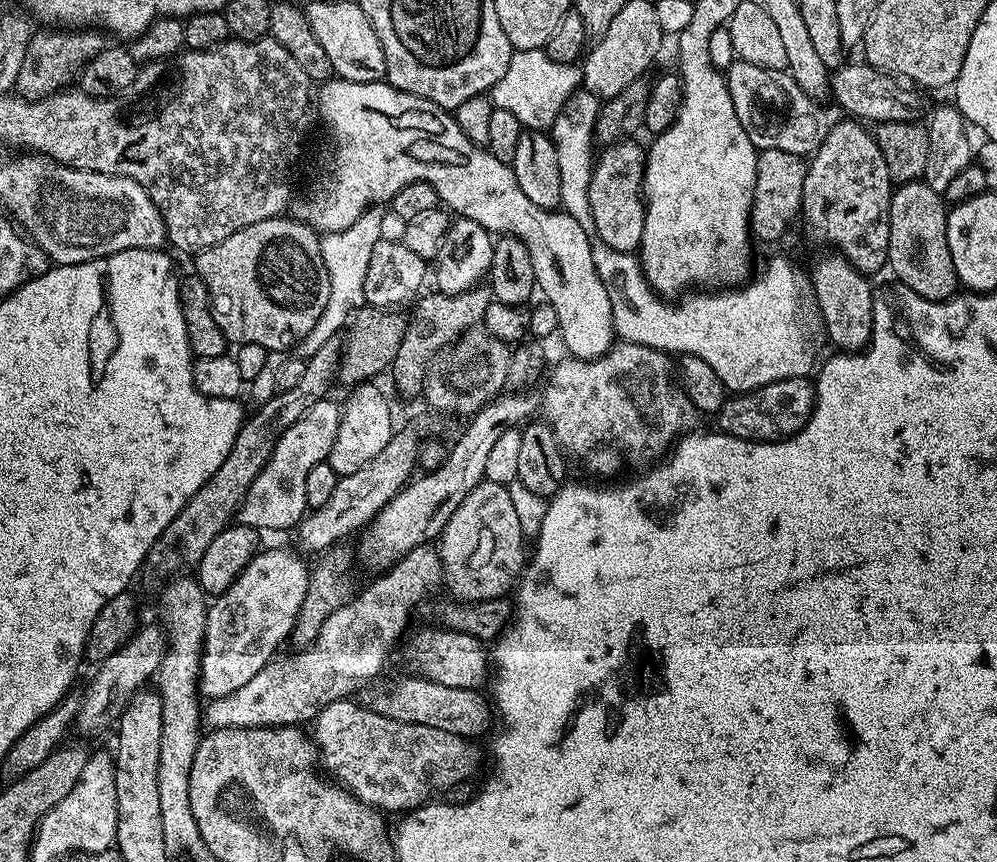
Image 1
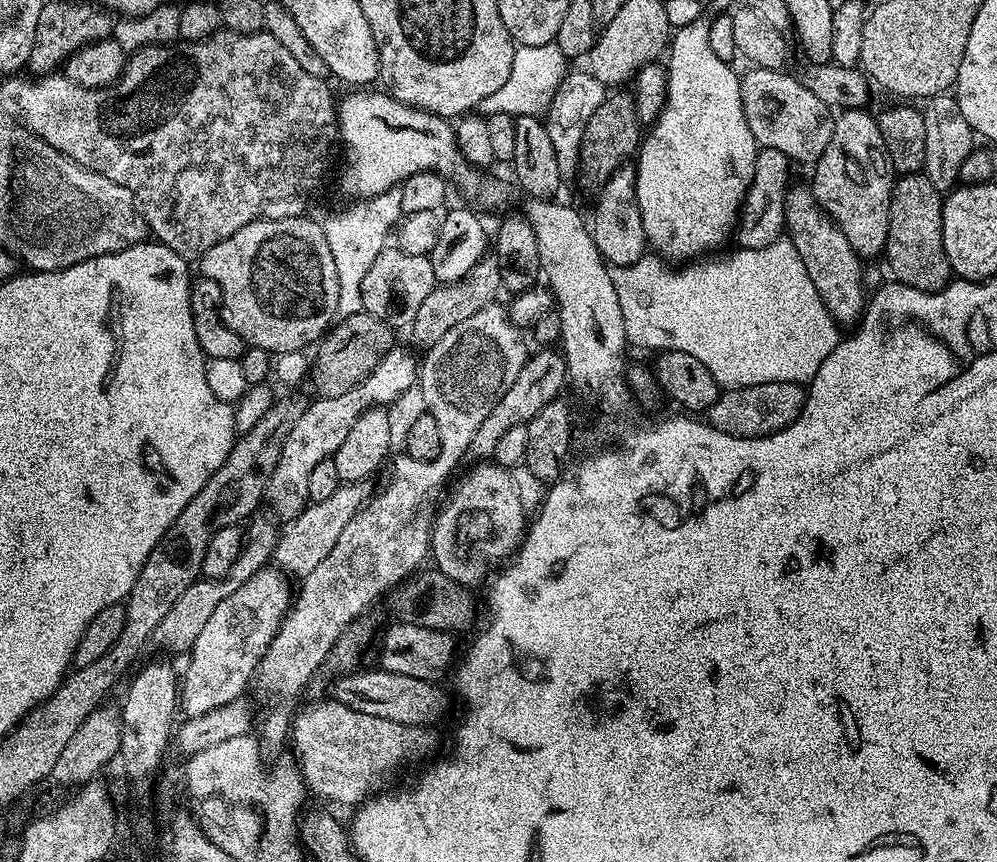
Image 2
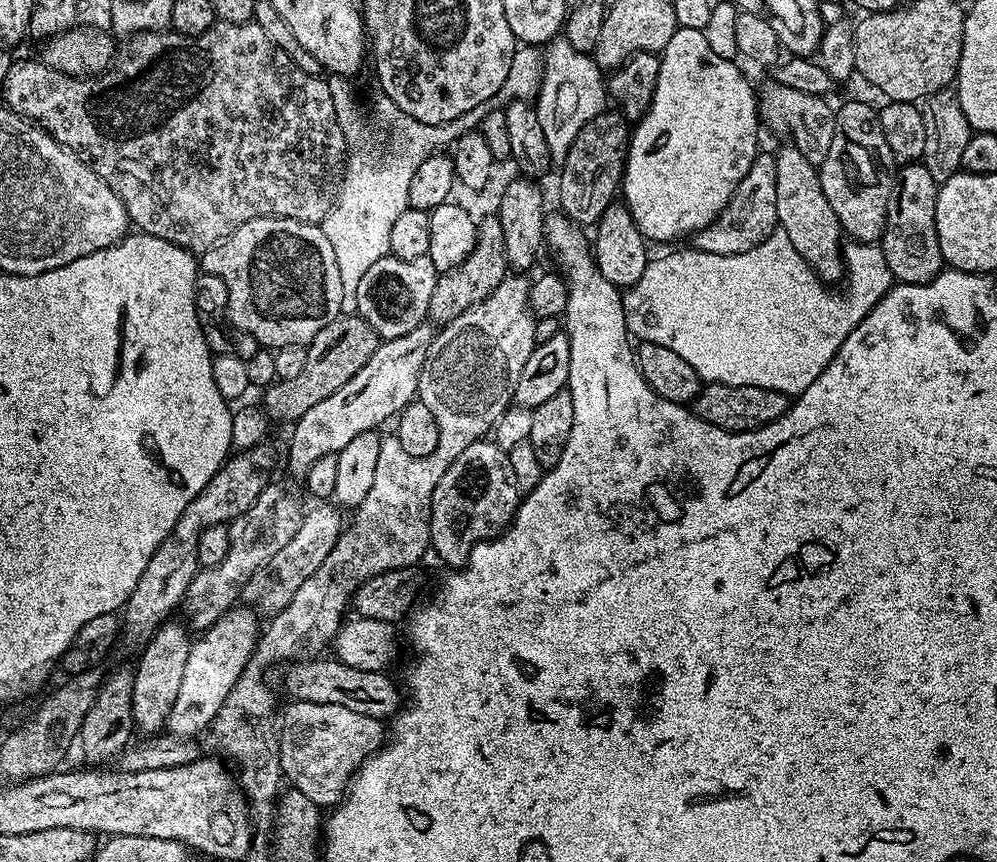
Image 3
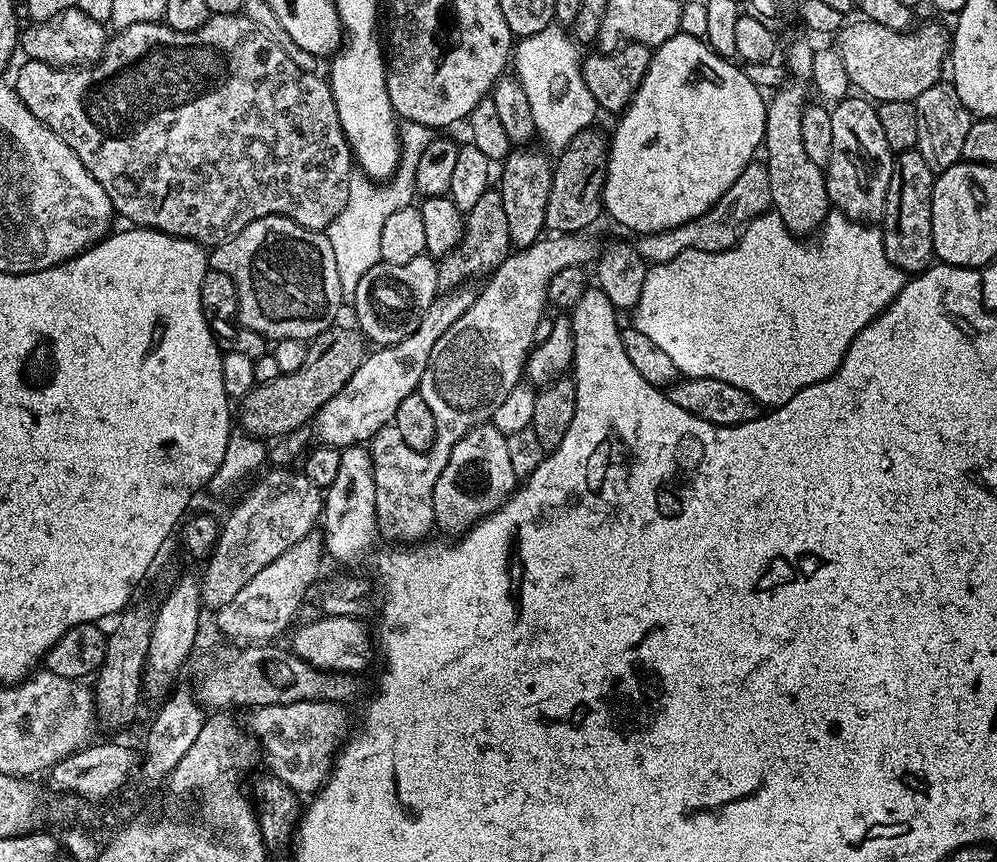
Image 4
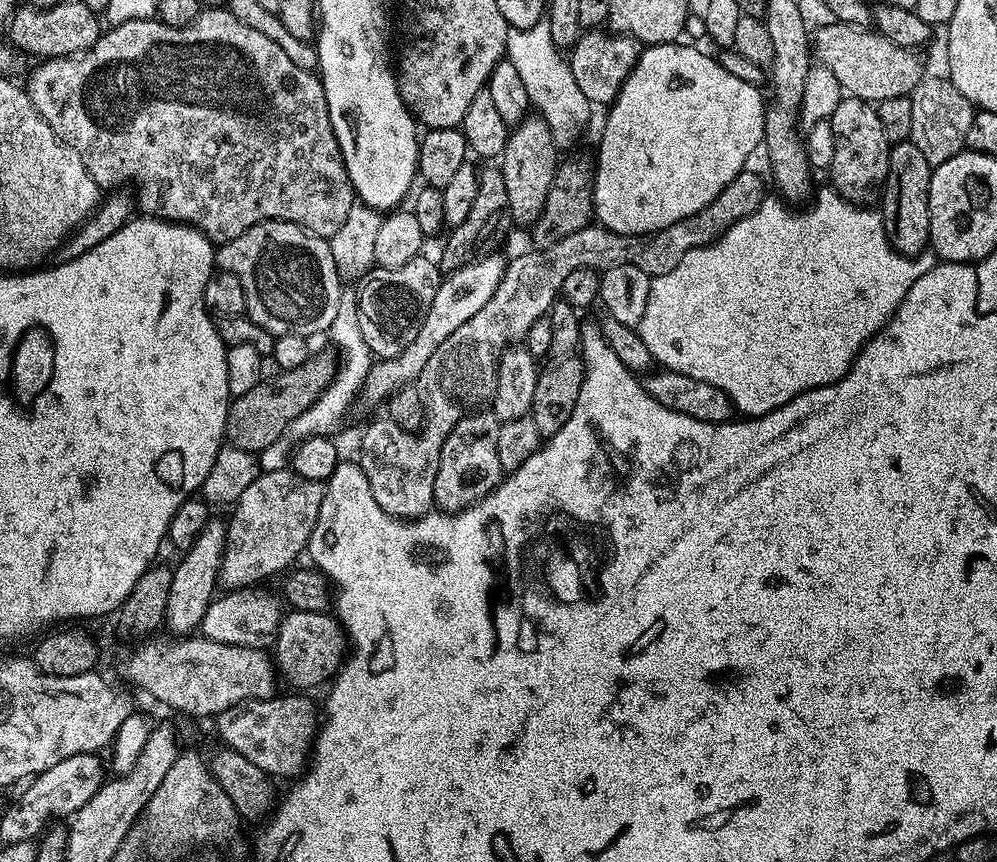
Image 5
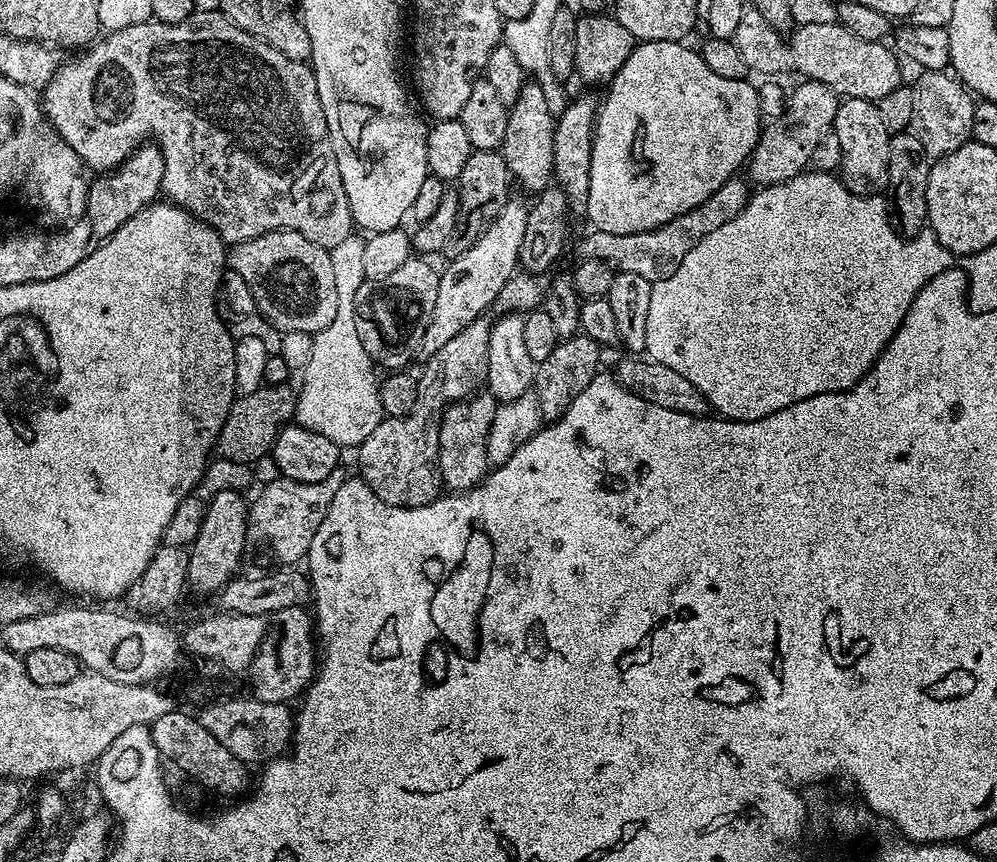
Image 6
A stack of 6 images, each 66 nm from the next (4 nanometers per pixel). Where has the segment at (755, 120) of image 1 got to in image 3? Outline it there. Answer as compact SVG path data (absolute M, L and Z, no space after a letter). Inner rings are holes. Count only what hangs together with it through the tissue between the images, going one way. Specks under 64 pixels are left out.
M775 82L767 83L761 88L759 85L758 88L758 115L761 125L765 129L769 128L770 131L777 132L780 136L792 136L791 143L802 152L811 164L819 166L826 158L826 150L830 150L830 141L834 138L836 114L833 105L828 105L829 101L823 96L811 96Z

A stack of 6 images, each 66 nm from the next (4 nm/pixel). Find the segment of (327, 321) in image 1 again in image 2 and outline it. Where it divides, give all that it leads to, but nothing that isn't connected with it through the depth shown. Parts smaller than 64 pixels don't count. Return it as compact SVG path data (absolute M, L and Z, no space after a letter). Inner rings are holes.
M399 187L387 188L377 196L357 199L349 208L336 212L322 227L330 255L334 257L334 270L338 270L337 317L358 314L362 310L362 278L374 266L374 258L389 247L390 237L402 219L402 194Z

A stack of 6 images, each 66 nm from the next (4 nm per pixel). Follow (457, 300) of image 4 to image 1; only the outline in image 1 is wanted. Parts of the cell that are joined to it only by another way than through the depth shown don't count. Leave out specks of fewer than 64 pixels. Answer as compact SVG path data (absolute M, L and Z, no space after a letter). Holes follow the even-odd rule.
M325 398L314 402L282 438L274 446L270 460L254 478L246 498L240 504L238 513L239 523L247 528L263 530L269 528L272 532L284 532L295 529L309 511L306 502L306 474L315 464L323 464L328 459L330 450L334 446L334 438L338 438L338 426L342 408L335 404L332 398Z

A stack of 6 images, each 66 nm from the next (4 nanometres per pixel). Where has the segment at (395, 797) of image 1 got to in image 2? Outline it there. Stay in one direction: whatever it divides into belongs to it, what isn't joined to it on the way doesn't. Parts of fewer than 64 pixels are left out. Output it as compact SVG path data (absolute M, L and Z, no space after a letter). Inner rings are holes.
M325 698L321 704L312 704L309 708L304 708L300 713L293 715L290 720L290 744L292 740L292 752L294 763L300 769L300 777L304 779L304 787L309 793L312 792L316 796L321 796L324 800L333 800L336 804L352 804L351 806L359 806L364 803L365 799L371 797L377 791L376 783L379 782L383 776L388 776L395 770L399 764L404 764L407 760L412 760L415 756L420 756L432 743L435 742L436 736L424 726L417 726L415 724L403 724L402 722L390 722L390 718L373 718L370 714L362 714L359 710L350 710L350 706L342 706L339 702L331 698Z

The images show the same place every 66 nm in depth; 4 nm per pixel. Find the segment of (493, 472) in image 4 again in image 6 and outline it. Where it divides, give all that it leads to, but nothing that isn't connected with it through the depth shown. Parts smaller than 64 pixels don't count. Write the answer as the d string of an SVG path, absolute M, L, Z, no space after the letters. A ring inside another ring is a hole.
M473 394L466 400L457 400L456 403L448 405L443 409L440 420L440 428L436 432L436 447L440 450L440 479L445 489L452 492L466 492L470 488L476 487L490 471L490 461L488 459L488 435L492 429L492 423L496 417L498 401L491 394Z

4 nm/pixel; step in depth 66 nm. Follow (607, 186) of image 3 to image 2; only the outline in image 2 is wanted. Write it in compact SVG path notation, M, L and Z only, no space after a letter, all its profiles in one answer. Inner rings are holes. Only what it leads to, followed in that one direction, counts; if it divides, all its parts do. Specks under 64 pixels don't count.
M616 90L613 94L605 95L602 106L594 110L590 122L586 122L586 130L582 134L580 147L580 184L589 194L599 192L600 187L618 170L620 165L631 161L637 155L642 139L642 125L636 107L632 101L631 91Z

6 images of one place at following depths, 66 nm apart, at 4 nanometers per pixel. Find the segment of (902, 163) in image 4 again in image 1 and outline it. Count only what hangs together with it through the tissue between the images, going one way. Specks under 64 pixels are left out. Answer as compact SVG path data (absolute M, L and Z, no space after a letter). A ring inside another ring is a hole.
M923 179L899 185L890 202L890 242L887 267L897 281L927 300L951 300L958 292L954 258L950 258L946 201Z

